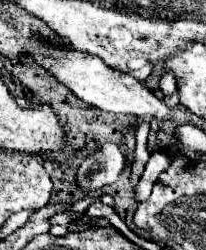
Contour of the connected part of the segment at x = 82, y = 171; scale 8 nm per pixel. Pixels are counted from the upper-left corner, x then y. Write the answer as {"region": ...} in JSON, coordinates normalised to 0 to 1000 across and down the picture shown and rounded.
{"region":[[[500,572],[451,620],[413,628],[374,676],[374,740],[393,780],[432,780],[568,724],[607,668],[607,612],[558,572]]]}

